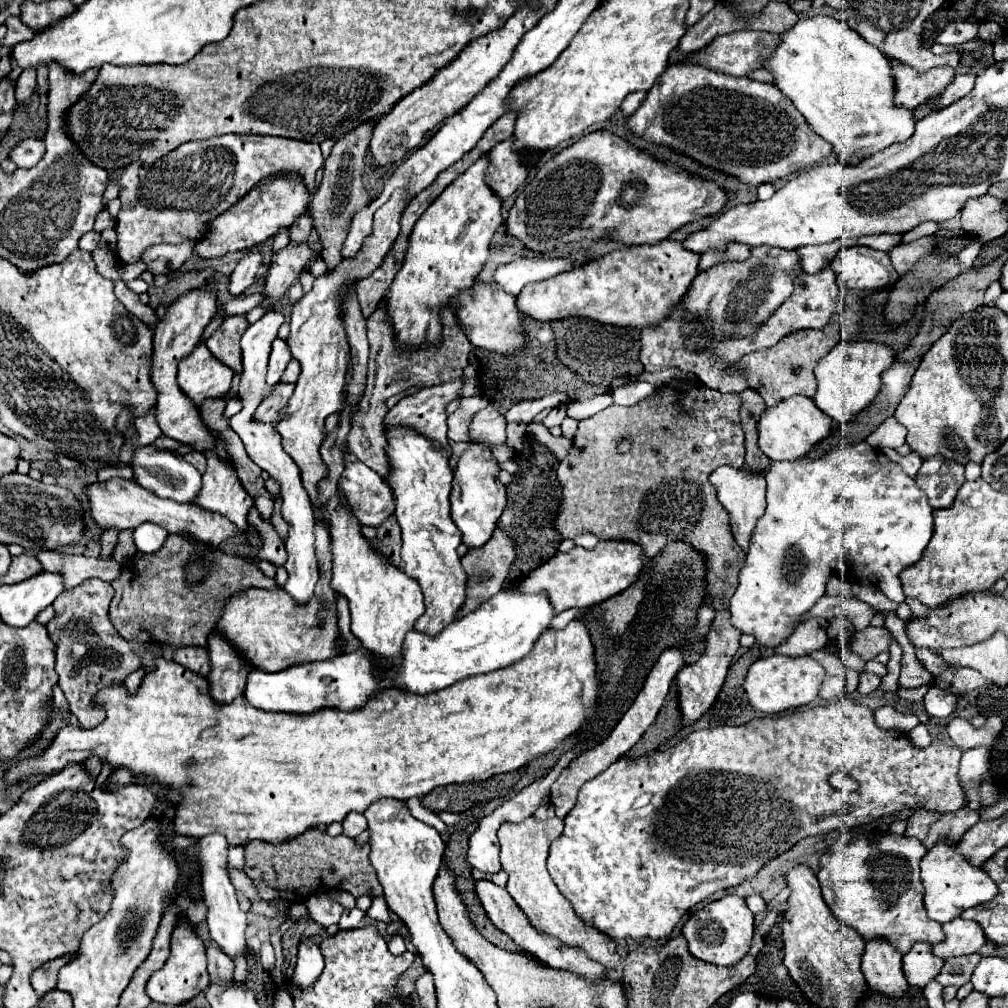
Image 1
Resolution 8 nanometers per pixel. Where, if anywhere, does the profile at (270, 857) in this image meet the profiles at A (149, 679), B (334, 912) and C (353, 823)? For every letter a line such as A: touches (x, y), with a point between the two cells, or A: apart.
A: touches (283, 841)
B: touches (315, 893)
C: touches (348, 835)

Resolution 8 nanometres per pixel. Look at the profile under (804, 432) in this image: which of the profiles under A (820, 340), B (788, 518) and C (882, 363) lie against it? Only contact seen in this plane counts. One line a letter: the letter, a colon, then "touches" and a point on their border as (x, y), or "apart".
A: touches (790, 397)
B: touches (789, 460)
C: touches (824, 411)

